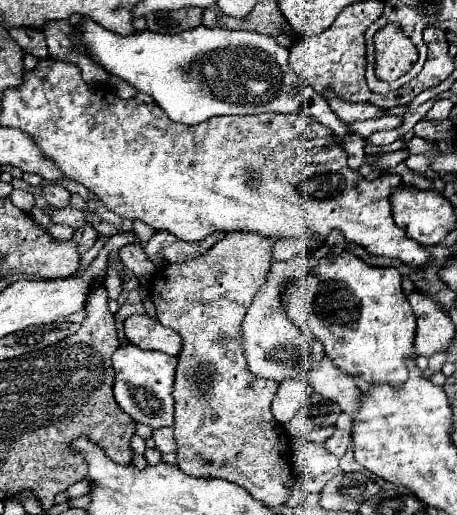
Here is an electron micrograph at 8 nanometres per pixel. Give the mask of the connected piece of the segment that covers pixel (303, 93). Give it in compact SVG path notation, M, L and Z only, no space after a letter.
M82 18L80 26L74 28L74 36L80 42L84 54L108 74L114 74L138 92L150 94L156 104L174 120L182 124L200 124L212 116L234 114L262 114L262 112L306 112L312 114L320 124L328 126L336 136L350 136L348 124L344 124L328 106L326 98L320 98L308 84L288 64L288 48L280 46L272 38L258 32L244 30L226 30L226 28L206 28L196 26L194 30L184 30L180 34L160 34L160 32L134 32L134 34L116 34L102 28L92 18Z

